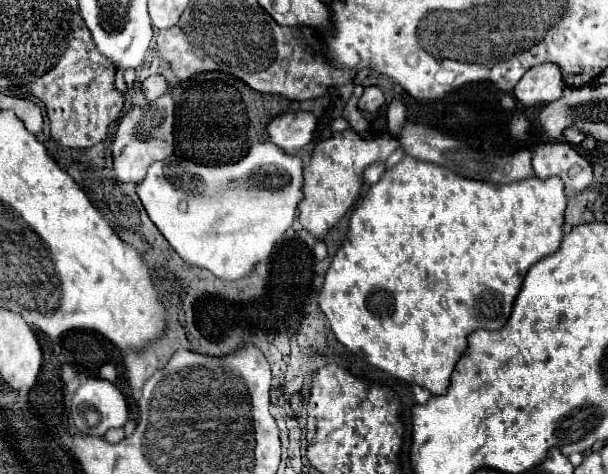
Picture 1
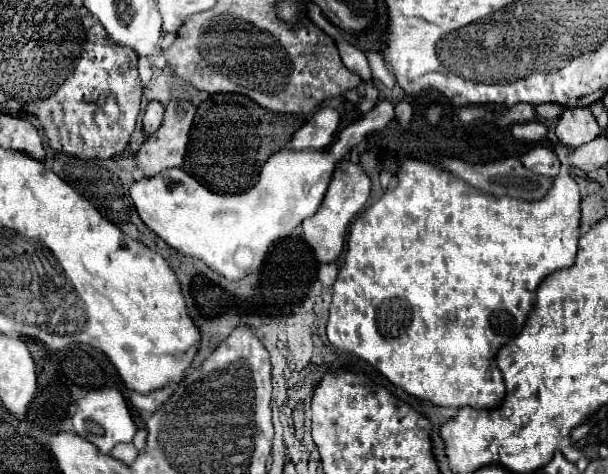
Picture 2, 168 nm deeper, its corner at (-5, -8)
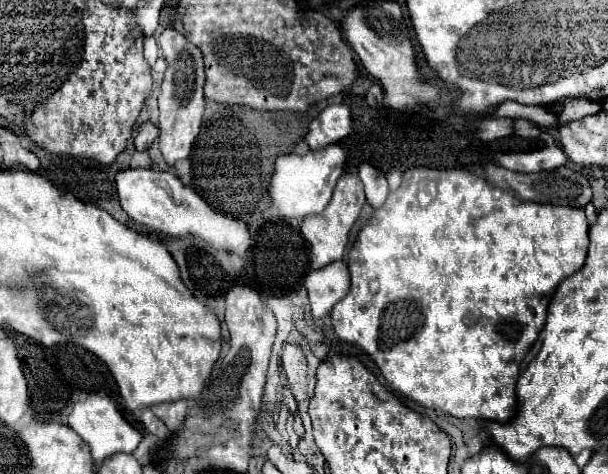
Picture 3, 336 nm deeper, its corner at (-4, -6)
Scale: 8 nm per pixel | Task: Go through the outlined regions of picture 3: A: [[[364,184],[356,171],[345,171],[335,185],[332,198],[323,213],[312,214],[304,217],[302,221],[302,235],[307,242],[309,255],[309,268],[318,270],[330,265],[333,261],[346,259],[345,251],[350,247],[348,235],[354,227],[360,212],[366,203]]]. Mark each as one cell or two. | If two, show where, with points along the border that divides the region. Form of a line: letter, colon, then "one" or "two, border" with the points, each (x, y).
A: one

